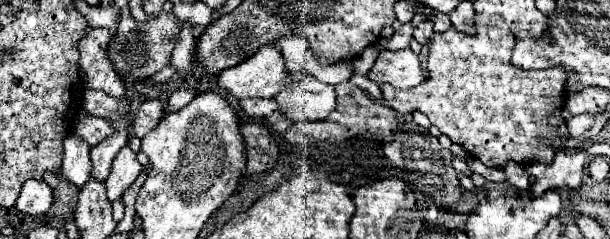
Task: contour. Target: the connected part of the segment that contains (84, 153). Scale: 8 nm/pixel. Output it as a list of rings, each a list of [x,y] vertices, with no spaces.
[[[68,136],[64,140],[62,176],[78,188],[90,178],[90,144],[78,136]]]

